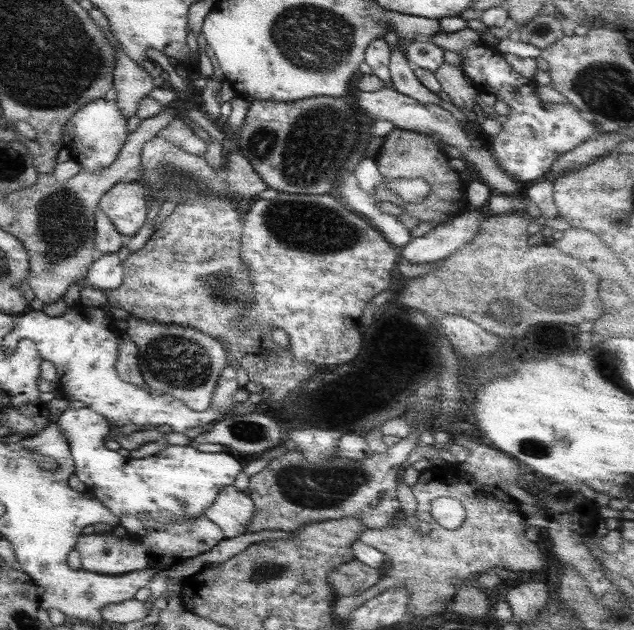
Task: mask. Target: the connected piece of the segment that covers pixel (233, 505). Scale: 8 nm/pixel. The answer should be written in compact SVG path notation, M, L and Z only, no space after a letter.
M228 485L218 491L214 502L203 512L203 517L217 524L223 538L229 539L245 532L254 511L249 495Z

